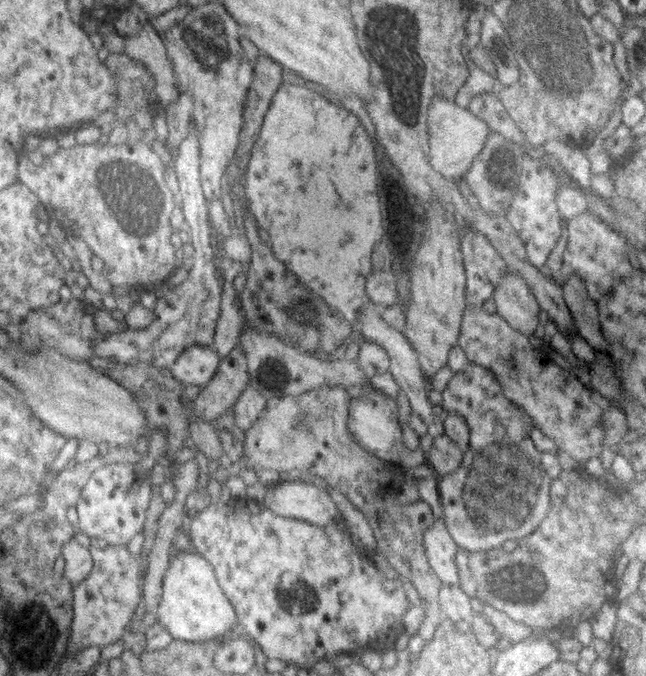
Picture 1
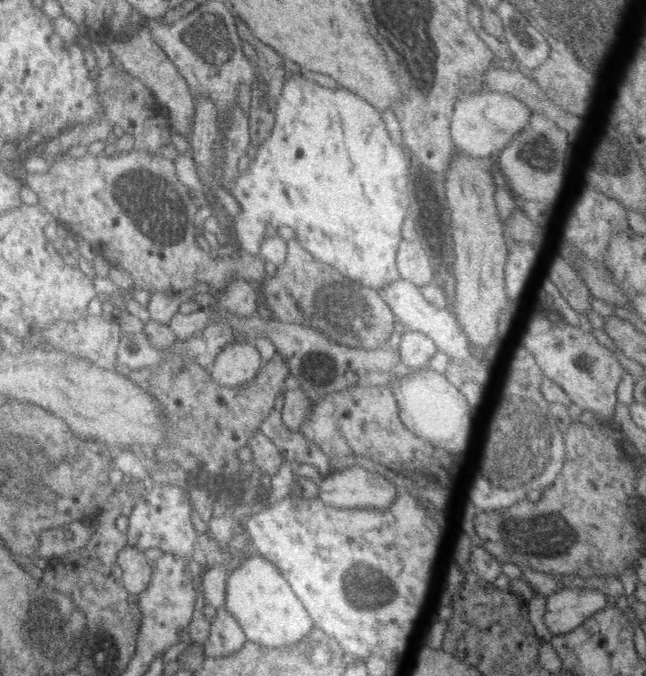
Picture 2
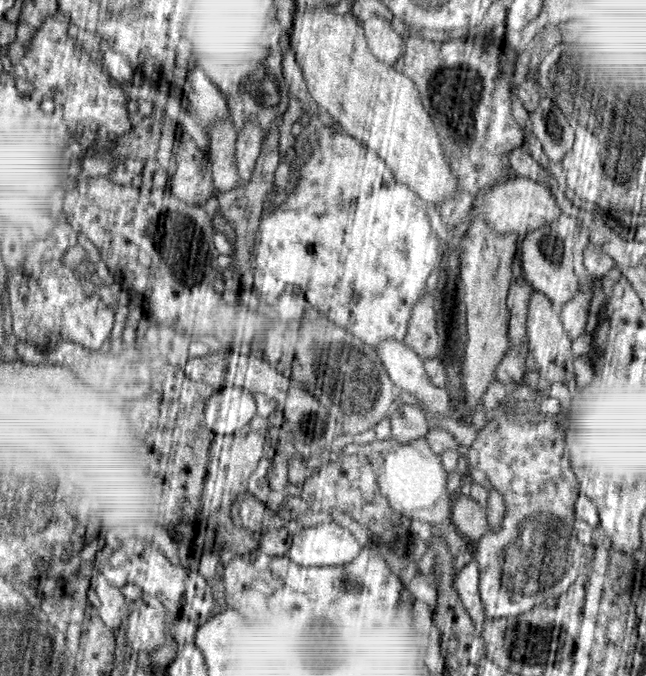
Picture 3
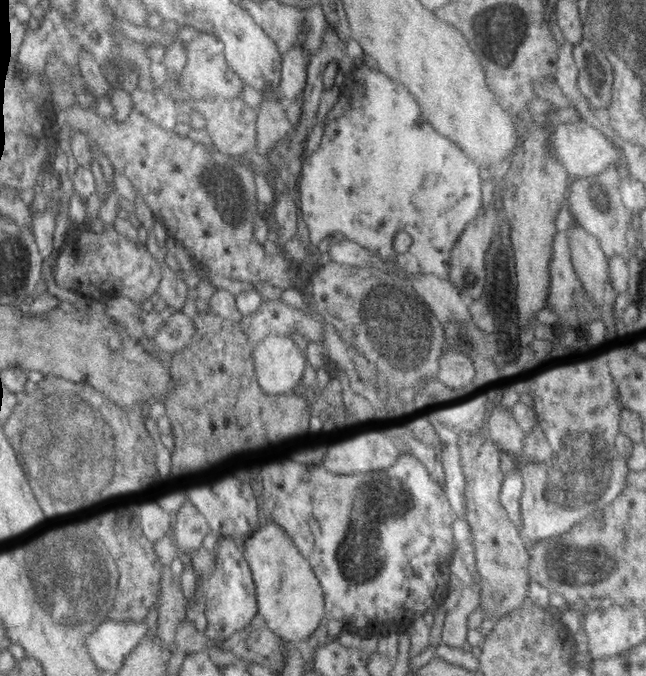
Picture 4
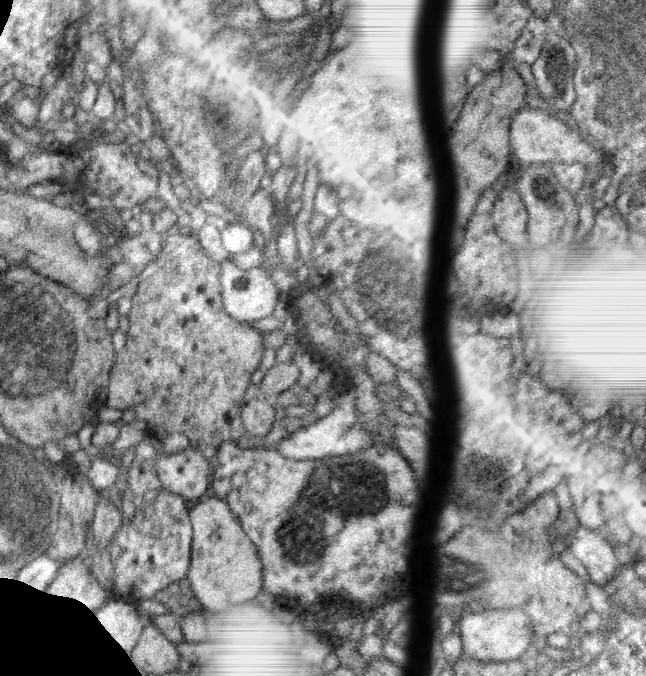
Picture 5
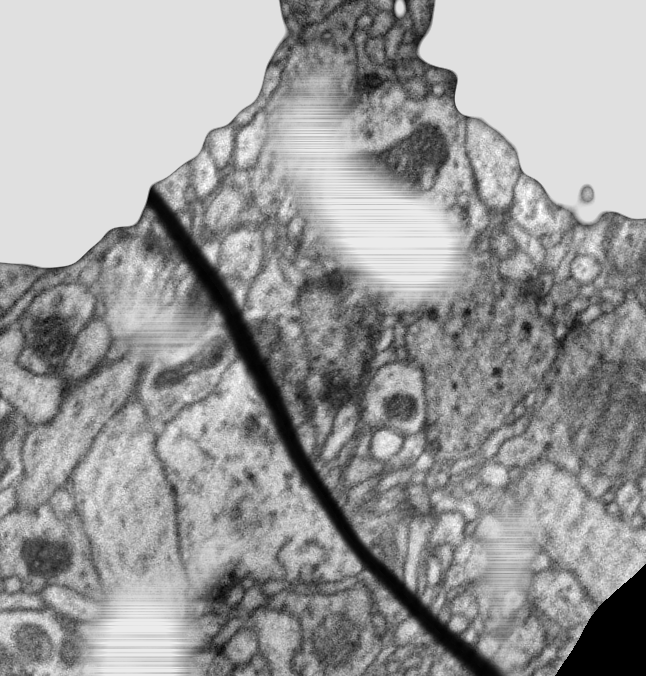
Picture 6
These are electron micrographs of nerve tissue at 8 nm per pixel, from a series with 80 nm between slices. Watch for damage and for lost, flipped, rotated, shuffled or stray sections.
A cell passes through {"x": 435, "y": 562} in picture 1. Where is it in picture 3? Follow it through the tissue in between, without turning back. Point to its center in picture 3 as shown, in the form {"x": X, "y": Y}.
{"x": 466, "y": 585}

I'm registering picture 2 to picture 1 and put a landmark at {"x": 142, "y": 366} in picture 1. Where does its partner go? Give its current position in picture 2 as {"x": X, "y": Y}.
{"x": 184, "y": 373}

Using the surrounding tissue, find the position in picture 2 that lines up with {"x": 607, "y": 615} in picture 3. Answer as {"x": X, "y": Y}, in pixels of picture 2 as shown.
{"x": 599, "y": 497}

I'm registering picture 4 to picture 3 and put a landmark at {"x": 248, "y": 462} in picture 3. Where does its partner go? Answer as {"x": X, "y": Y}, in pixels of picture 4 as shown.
{"x": 304, "y": 424}

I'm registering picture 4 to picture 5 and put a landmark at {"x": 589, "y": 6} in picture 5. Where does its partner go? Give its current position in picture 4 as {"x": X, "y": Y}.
{"x": 613, "y": 13}

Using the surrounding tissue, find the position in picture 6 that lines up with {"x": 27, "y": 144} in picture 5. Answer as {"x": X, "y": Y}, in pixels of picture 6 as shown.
{"x": 536, "y": 613}

